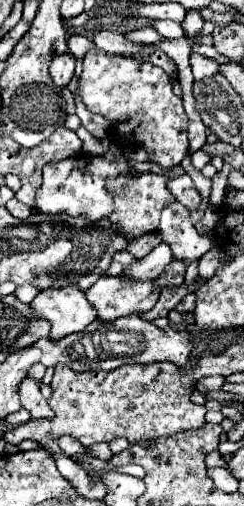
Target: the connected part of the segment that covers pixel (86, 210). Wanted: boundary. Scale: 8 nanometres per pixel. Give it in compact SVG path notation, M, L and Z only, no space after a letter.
M79 153L77 157L69 157L63 161L47 163L43 167L43 185L39 187L35 197L35 211L47 215L59 215L59 213L67 213L71 217L83 215L89 221L107 217L113 213L113 193L107 189L107 181L133 171L135 169L127 157L109 161L107 157L93 157L87 153Z

